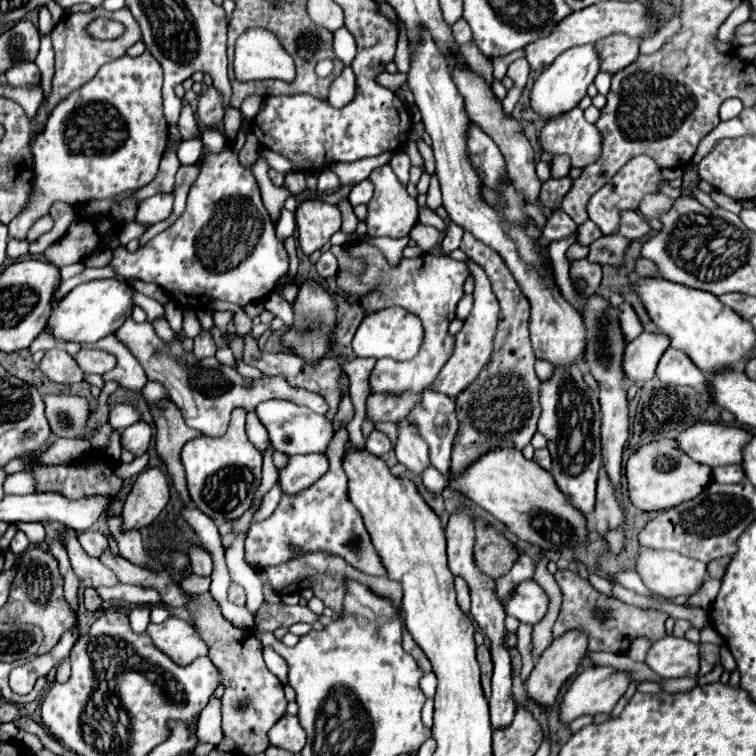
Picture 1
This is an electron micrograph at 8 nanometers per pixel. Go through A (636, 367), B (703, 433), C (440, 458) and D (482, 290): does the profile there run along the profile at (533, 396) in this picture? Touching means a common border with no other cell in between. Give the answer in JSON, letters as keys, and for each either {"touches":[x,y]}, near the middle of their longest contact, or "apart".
{"A":"apart","B":"apart","C":{"touches":[454,437]},"D":{"touches":[496,325]}}

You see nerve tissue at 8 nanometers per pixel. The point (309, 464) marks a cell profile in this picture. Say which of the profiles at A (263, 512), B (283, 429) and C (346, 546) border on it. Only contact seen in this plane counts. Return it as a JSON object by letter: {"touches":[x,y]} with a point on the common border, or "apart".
{"A":{"touches":[280,489]},"B":{"touches":[308,454]},"C":{"touches":[312,483]}}

